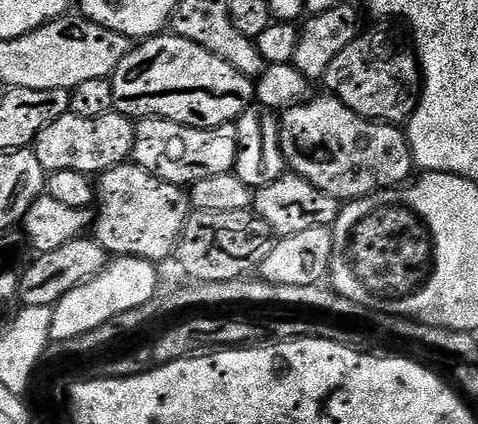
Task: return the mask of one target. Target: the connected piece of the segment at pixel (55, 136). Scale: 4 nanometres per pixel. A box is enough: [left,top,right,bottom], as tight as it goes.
[32,112,134,175]

